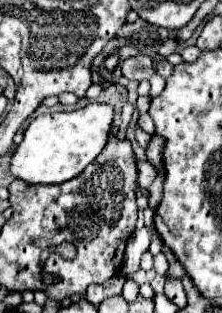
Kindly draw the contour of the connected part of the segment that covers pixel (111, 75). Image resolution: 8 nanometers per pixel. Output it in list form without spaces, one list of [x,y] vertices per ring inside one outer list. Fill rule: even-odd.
[[[138,18],[134,24],[124,24],[116,38],[108,42],[106,48],[94,58],[92,62],[92,84],[98,84],[102,88],[108,88],[110,84],[118,82],[120,76],[120,64],[138,54],[156,56],[158,46],[170,36],[170,30],[150,26],[142,18]]]

